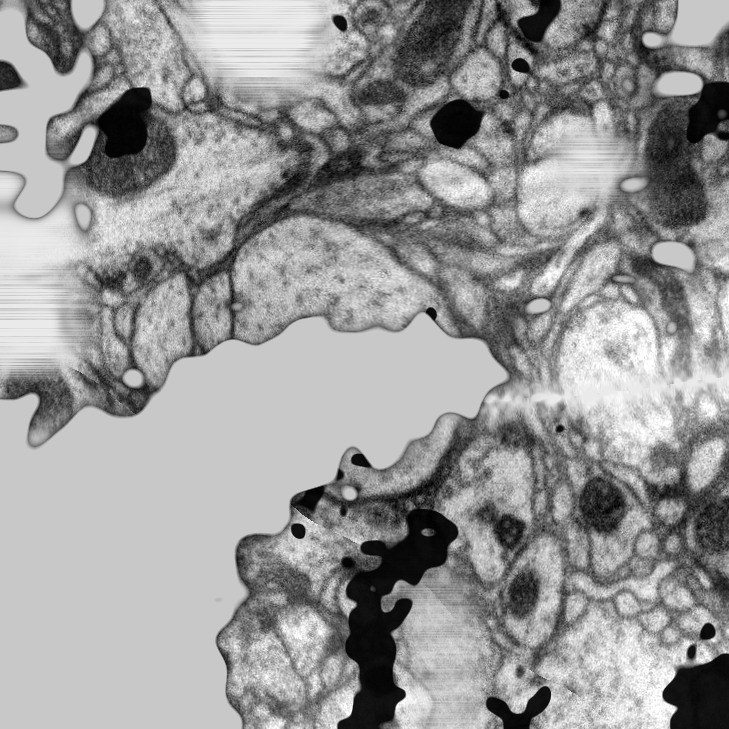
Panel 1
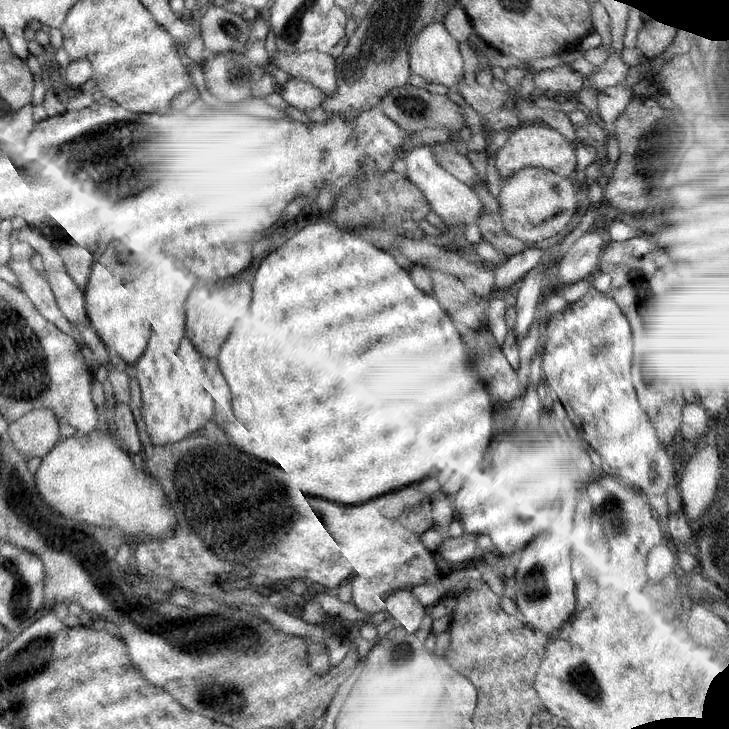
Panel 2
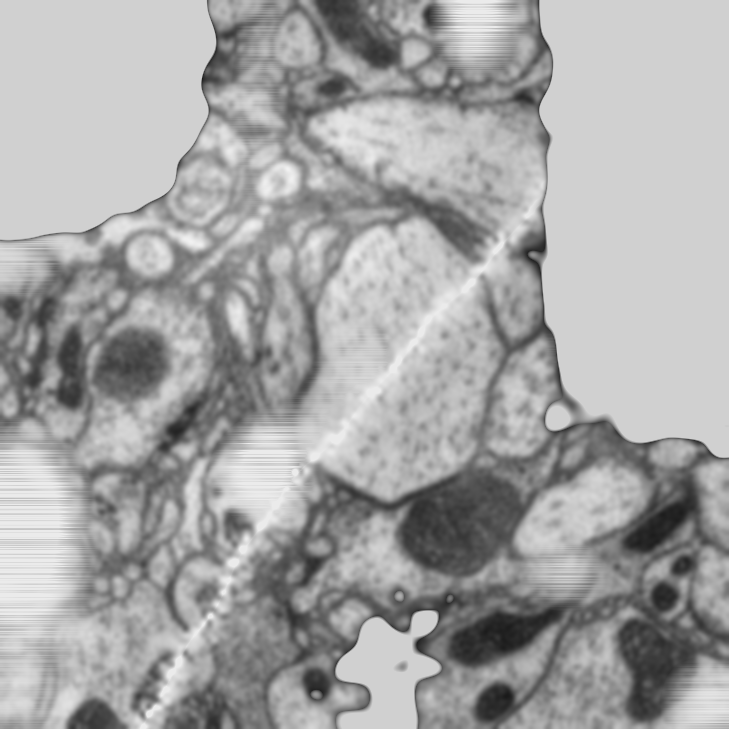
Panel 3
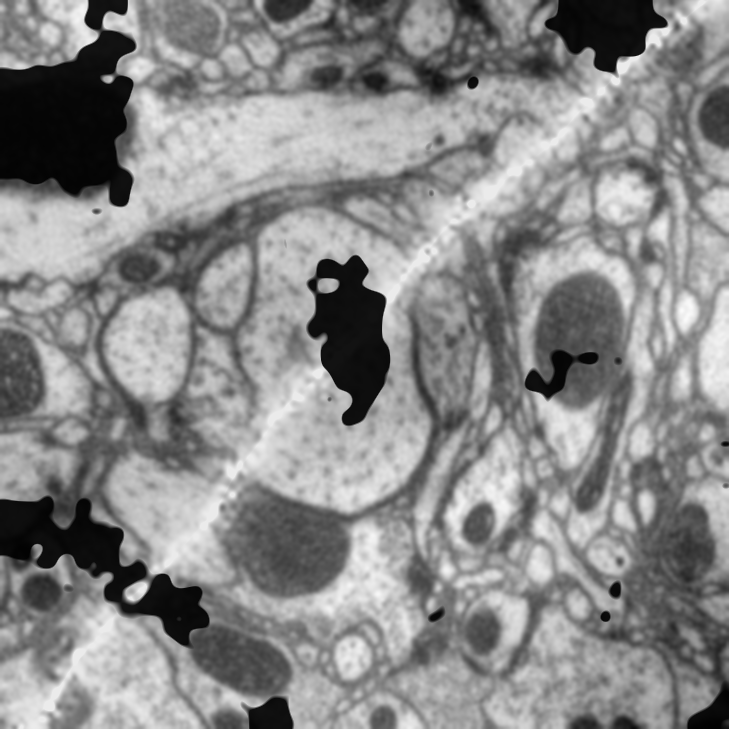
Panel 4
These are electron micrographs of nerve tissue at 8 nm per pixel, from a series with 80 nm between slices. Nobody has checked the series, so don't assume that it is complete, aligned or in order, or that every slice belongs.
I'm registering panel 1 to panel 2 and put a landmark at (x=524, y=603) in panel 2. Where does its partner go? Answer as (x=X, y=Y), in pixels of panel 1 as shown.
(x=506, y=630)

